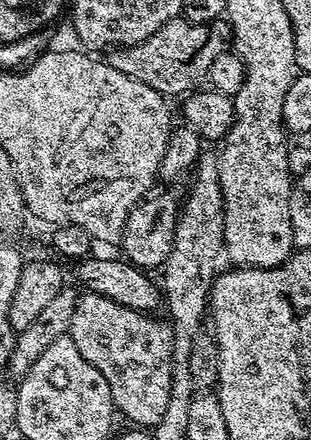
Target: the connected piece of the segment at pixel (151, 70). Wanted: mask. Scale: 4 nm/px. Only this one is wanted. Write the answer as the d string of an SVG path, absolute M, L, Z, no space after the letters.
M177 18L166 22L166 26L142 42L109 51L106 63L114 66L114 70L150 86L150 90L158 90L166 98L180 98L197 91L207 81L214 58L229 51L231 42L232 28L227 19L212 20L209 24L192 24L189 20Z

